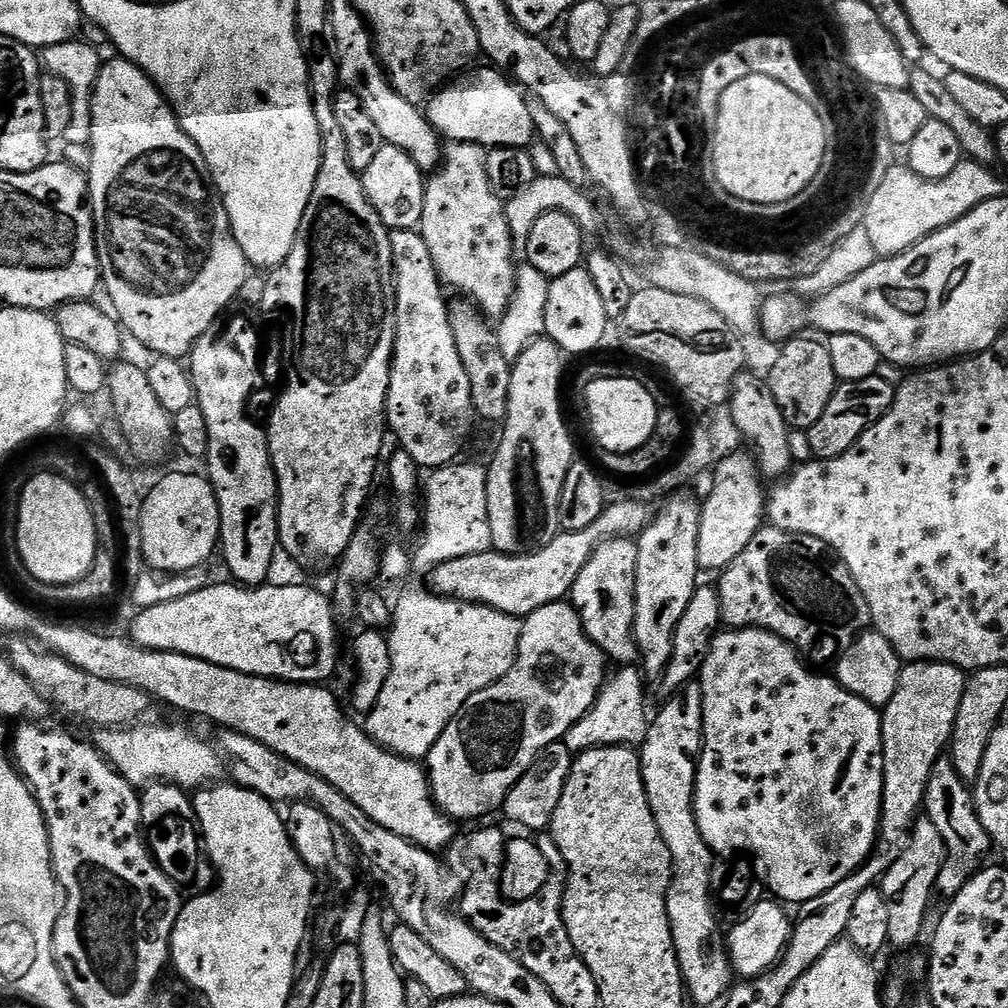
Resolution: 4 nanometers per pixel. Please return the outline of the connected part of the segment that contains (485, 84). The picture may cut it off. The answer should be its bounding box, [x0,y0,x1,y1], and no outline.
[427,67,536,150]

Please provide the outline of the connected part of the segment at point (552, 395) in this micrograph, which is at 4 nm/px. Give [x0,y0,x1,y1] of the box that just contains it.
[488,340,574,556]

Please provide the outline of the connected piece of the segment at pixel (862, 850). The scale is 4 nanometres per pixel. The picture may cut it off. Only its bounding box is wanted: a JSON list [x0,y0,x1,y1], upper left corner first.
[696,628,884,906]

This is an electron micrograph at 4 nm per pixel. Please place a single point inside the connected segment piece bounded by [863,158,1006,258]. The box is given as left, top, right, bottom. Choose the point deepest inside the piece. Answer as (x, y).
(906, 208)

